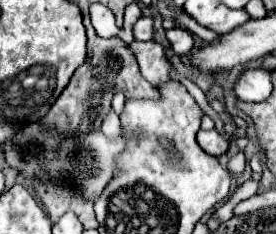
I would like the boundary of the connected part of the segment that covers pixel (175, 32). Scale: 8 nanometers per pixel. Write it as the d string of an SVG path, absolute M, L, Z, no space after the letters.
M173 27L167 33L167 39L171 43L171 49L175 51L175 55L187 55L193 47L193 35L181 27Z

